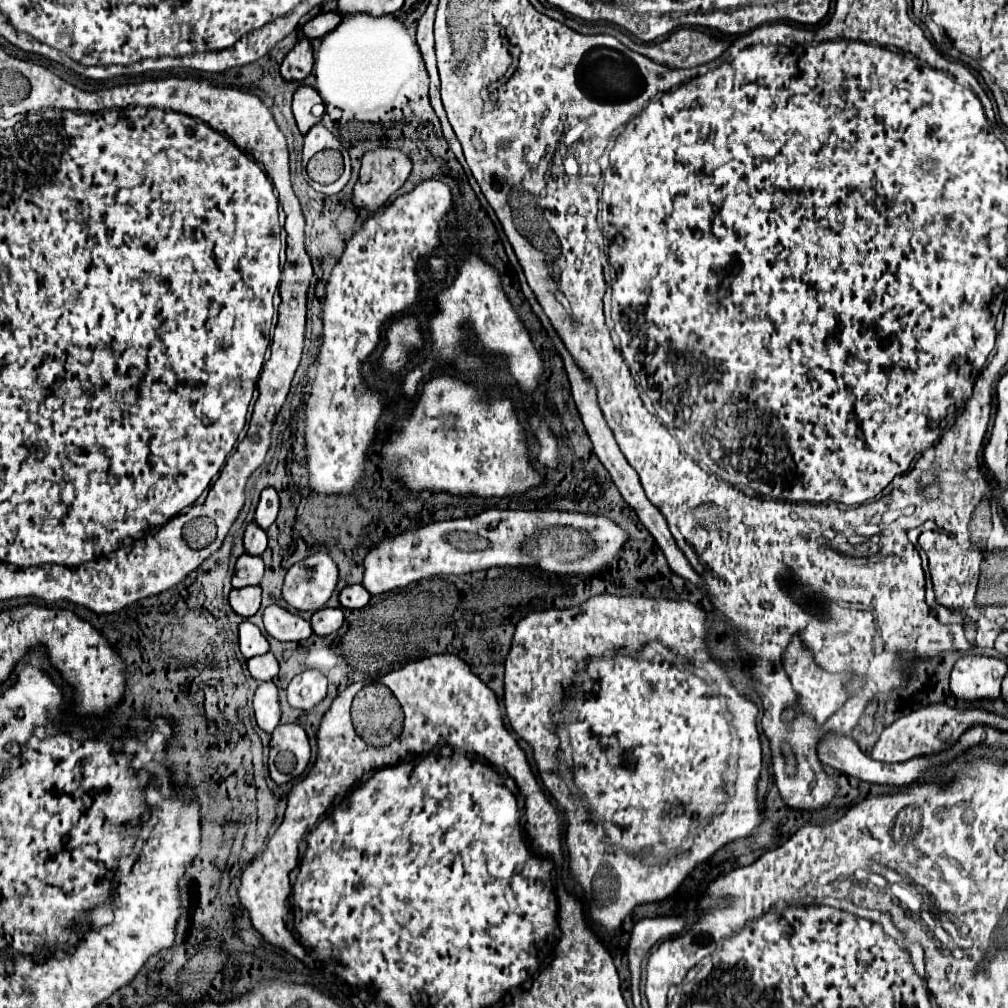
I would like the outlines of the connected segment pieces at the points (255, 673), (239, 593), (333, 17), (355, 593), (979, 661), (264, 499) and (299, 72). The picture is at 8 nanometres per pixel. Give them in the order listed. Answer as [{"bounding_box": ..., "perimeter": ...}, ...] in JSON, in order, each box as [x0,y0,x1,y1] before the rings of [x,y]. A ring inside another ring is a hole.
[{"bounding_box":[247,651,279,681],"perimeter":[[[269,651],[265,655],[249,659],[247,669],[249,669],[249,675],[257,681],[271,681],[279,673],[279,663],[277,663],[275,655]]]},{"bounding_box":[229,587,261,617],"perimeter":[[[243,587],[243,589],[231,589],[229,603],[233,611],[241,617],[251,617],[257,613],[261,605],[261,587]]]},{"bounding_box":[303,11,341,39],"perimeter":[[[335,11],[319,13],[309,23],[303,25],[303,33],[305,33],[307,39],[321,39],[327,33],[331,33],[339,23],[341,23],[341,15],[339,13],[335,13]]]},{"bounding_box":[339,585,371,609],"perimeter":[[[347,585],[341,593],[339,593],[339,603],[347,609],[363,609],[369,603],[371,595],[367,593],[367,589],[363,585]]]},{"bounding_box":[951,655,1007,701],"perimeter":[[[965,655],[961,657],[951,673],[951,693],[963,701],[999,699],[1001,681],[1007,675],[1005,659]]]},{"bounding_box":[255,487,279,529],"perimeter":[[[267,487],[261,493],[261,501],[259,501],[257,511],[255,511],[255,521],[263,529],[267,529],[275,521],[277,513],[279,513],[279,497],[277,497],[277,491],[273,487]]]},{"bounding_box":[281,39,313,81],"perimeter":[[[307,39],[299,41],[289,55],[283,59],[281,63],[281,77],[285,81],[303,81],[309,77],[313,67],[313,53],[311,53],[311,45]]]}]

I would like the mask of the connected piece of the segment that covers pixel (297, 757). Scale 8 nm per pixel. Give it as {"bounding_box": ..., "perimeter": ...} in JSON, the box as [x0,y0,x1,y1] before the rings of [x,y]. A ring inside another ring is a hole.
{"bounding_box":[269,725,311,785],"perimeter":[[[277,725],[269,747],[269,773],[277,785],[285,785],[305,771],[311,747],[301,725]]]}

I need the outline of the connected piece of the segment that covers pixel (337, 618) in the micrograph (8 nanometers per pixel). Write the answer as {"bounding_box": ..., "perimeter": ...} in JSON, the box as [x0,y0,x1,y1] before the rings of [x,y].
{"bounding_box":[311,609,343,635],"perimeter":[[[319,609],[311,617],[313,633],[329,635],[335,633],[343,625],[343,611],[341,609]]]}

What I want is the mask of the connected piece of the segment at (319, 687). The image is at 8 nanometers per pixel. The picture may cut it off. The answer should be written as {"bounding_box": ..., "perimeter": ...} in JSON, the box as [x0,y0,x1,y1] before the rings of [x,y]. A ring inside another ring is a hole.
{"bounding_box":[287,669,327,709],"perimeter":[[[317,669],[295,675],[287,687],[287,701],[295,709],[311,709],[327,695],[327,677]]]}

